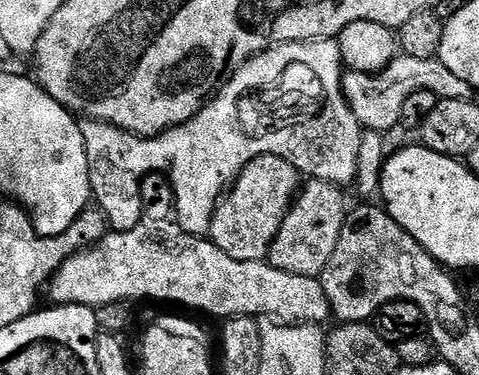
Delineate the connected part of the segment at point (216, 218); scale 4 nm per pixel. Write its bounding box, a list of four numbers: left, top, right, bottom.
[207,156,302,262]

